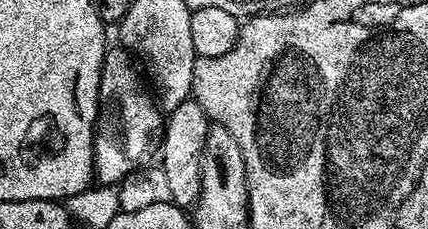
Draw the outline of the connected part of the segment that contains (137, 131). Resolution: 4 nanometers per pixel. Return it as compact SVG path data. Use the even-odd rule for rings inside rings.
M121 45L110 46L103 57L99 99L104 109L96 124L94 145L95 179L102 186L120 184L131 172L150 164L162 148L165 115L134 62Z

